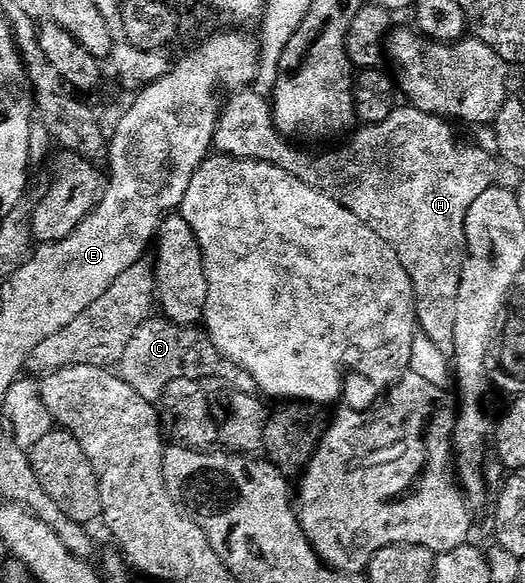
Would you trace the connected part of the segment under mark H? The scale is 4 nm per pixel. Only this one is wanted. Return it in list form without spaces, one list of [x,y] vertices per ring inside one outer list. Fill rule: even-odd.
[[[242,90],[232,93],[228,100],[229,105],[226,108],[224,105],[219,112],[213,148],[223,156],[258,160],[279,166],[279,170],[287,170],[291,178],[299,178],[299,182],[318,188],[320,192],[339,202],[339,206],[351,210],[351,214],[355,214],[359,222],[375,230],[375,234],[379,234],[379,238],[383,238],[383,242],[387,242],[395,250],[399,262],[403,262],[403,270],[407,270],[409,277],[414,280],[413,295],[417,298],[420,331],[431,338],[431,342],[435,342],[439,350],[446,354],[452,353],[459,282],[465,261],[467,210],[471,210],[471,202],[475,202],[475,198],[479,198],[483,190],[494,187],[496,180],[493,179],[497,176],[498,164],[494,153],[460,144],[453,133],[454,125],[440,116],[432,116],[412,106],[397,106],[383,122],[358,127],[344,141],[346,144],[342,148],[333,148],[322,156],[312,156],[301,149],[304,147],[294,146],[282,136],[273,120],[273,109],[266,97],[251,90]]]

